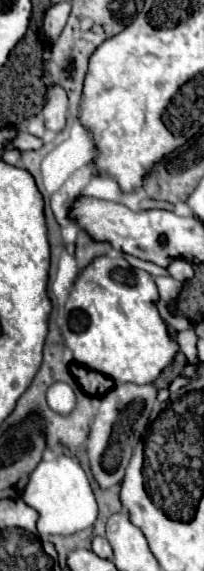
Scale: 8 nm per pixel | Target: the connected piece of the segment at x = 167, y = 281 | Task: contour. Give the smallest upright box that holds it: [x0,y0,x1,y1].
[153,275,181,303]

